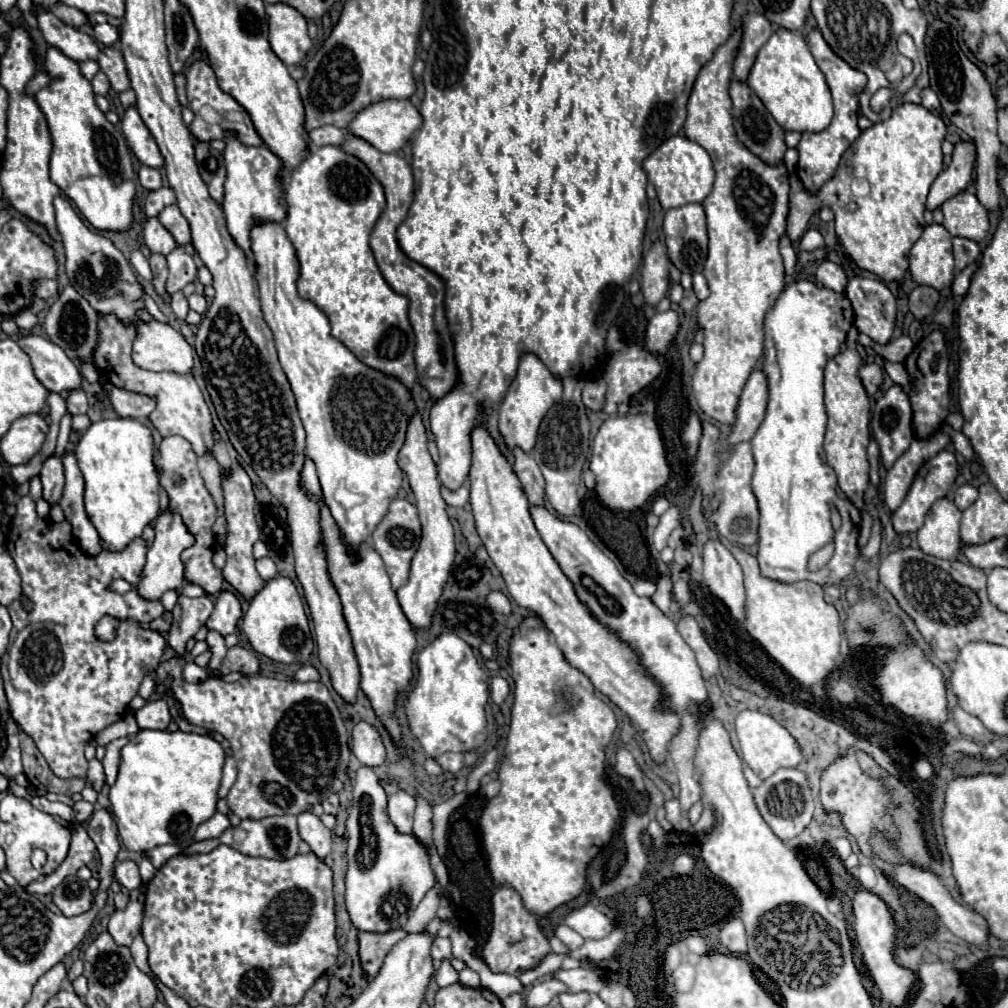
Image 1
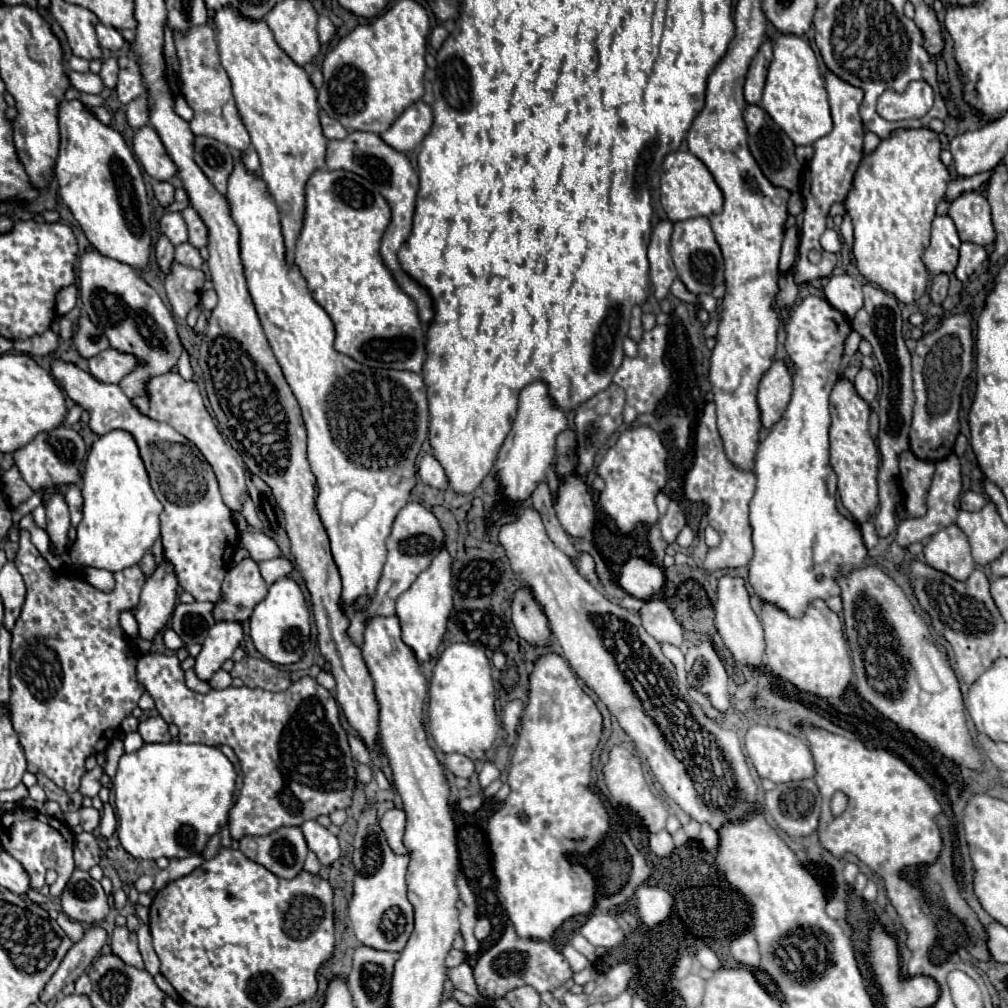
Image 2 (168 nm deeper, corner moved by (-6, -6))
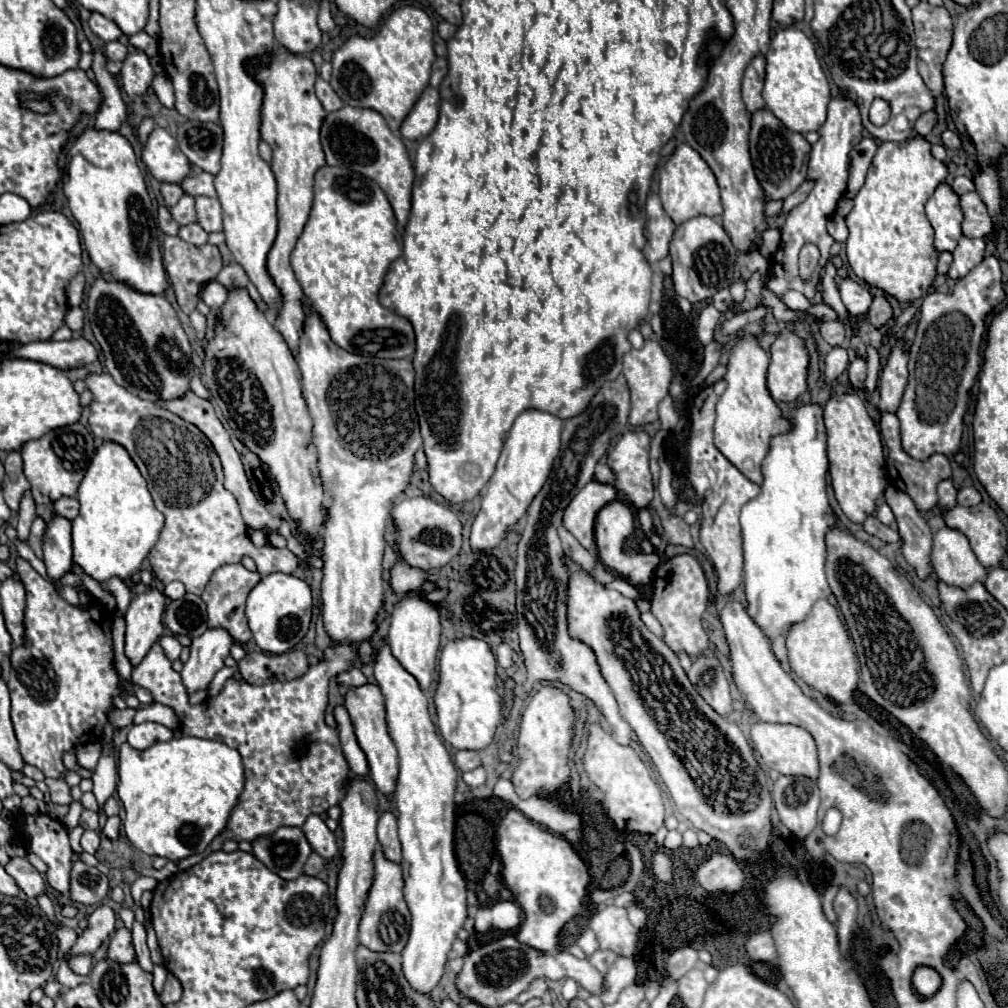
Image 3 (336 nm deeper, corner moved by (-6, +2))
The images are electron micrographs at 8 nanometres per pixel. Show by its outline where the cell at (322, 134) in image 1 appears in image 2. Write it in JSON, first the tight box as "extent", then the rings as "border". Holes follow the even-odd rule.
{"extent":[320,115,348,141],"border":[[[320,115],[320,123],[322,123],[322,133],[328,141],[332,139],[344,139],[348,133],[346,129],[336,121],[336,119],[330,119],[328,115]]]}

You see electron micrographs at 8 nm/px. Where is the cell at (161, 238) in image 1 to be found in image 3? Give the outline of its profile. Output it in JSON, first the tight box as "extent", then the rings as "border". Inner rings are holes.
{"extent":[170,195,196,225],"border":[[[184,195],[178,205],[170,207],[170,213],[172,217],[180,223],[180,225],[188,225],[188,223],[194,223],[196,221],[196,207],[194,207],[196,199],[192,195]]]}

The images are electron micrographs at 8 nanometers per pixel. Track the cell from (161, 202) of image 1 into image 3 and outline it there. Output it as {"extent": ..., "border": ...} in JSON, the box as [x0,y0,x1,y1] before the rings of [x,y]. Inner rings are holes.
{"extent":[180,173,216,197],"border":[[[200,173],[194,177],[186,177],[180,185],[184,189],[184,193],[188,195],[208,195],[208,197],[216,197],[216,189],[214,189],[214,177],[210,173]]]}

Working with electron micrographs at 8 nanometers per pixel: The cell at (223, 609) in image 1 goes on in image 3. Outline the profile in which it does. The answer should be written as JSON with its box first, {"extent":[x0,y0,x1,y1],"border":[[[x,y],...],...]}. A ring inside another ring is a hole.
{"extent":[182,629,232,693],"border":[[[208,629],[204,635],[194,637],[190,645],[190,659],[184,663],[182,685],[188,693],[206,689],[212,677],[224,667],[224,659],[230,655],[232,639],[228,631]]]}

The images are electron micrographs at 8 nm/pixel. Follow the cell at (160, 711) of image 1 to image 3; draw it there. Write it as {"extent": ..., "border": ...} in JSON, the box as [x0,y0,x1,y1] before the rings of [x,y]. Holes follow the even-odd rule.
{"extent":[128,723,174,751],"border":[[[140,723],[140,725],[132,725],[132,729],[128,733],[128,743],[132,749],[144,751],[154,743],[170,741],[172,737],[174,737],[174,733],[160,723]]]}

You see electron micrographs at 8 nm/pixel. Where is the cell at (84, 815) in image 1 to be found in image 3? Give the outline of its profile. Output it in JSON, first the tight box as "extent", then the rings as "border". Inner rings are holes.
{"extent":[80,811,100,831],"border":[[[82,811],[82,817],[80,817],[80,825],[84,827],[84,829],[94,829],[94,831],[98,831],[100,829],[100,825],[98,825],[98,813],[96,811]]]}

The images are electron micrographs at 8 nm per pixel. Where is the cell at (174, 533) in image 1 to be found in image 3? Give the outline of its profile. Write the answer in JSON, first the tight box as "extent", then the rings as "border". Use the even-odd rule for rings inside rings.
{"extent":[124,587,166,667],"border":[[[154,587],[136,595],[124,615],[126,621],[126,645],[124,653],[132,667],[136,667],[150,647],[162,635],[162,615],[164,615],[166,599]]]}

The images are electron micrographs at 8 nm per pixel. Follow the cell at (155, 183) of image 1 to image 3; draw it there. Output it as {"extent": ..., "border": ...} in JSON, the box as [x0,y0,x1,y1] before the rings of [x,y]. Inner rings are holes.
{"extent":[160,183,184,207],"border":[[[164,183],[164,185],[160,187],[160,191],[162,191],[164,203],[166,203],[168,207],[174,207],[174,205],[178,203],[178,199],[184,195],[182,187],[180,187],[180,185],[172,185],[172,183]]]}

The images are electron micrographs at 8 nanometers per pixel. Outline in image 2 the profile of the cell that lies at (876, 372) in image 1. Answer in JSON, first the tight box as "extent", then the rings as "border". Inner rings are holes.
{"extent":[854,367,878,403],"border":[[[866,367],[860,369],[860,373],[858,373],[856,379],[854,379],[854,387],[856,387],[858,395],[860,395],[864,401],[872,403],[872,401],[876,399],[878,381],[876,381],[876,375],[874,375],[870,369],[866,369]]]}

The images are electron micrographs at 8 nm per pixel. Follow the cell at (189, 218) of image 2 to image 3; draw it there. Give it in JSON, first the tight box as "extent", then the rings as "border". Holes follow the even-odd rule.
{"extent":[196,195,222,231],"border":[[[200,195],[196,199],[196,211],[198,211],[198,223],[204,227],[204,231],[222,231],[222,209],[220,201],[214,197]]]}

